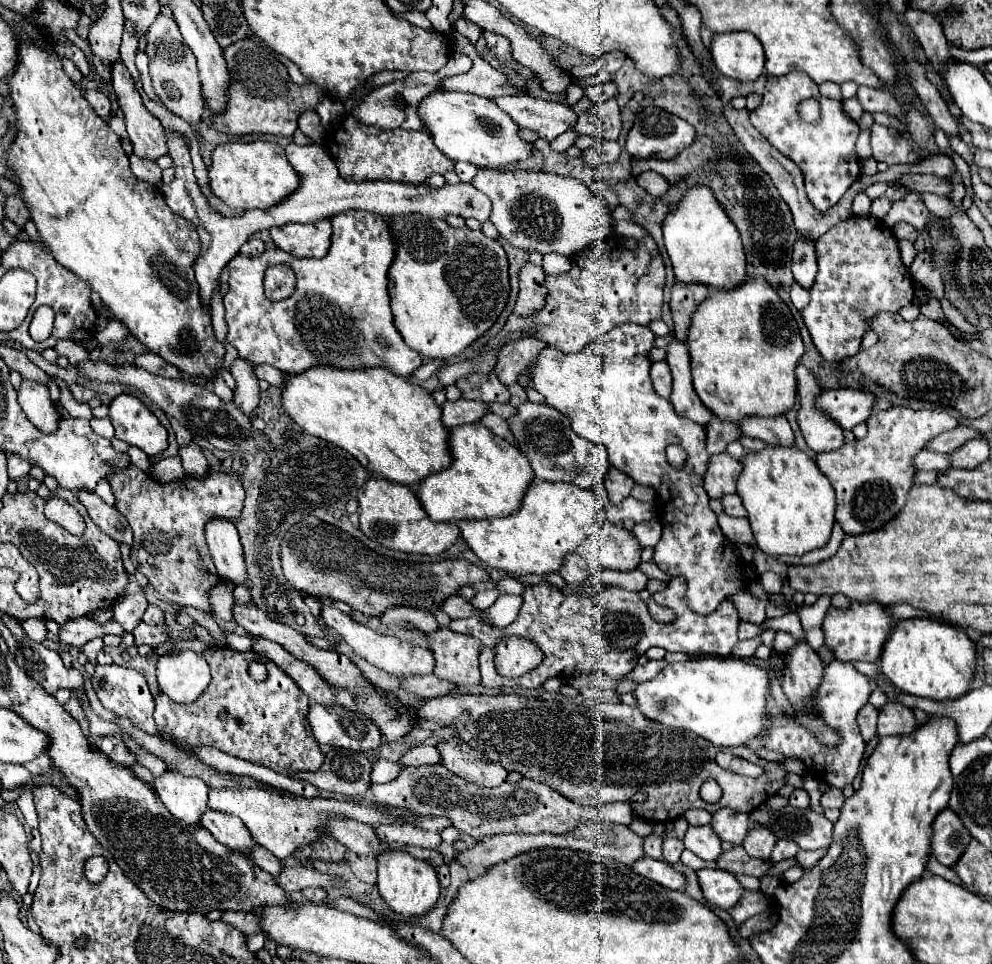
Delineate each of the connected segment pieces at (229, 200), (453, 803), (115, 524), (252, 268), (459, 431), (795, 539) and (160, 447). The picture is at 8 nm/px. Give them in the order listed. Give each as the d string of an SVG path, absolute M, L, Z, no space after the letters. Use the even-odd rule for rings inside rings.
M255 140L255 142L227 142L219 144L211 152L209 170L209 186L211 192L227 204L231 210L253 210L253 208L269 208L271 204L279 204L279 200L287 198L289 192L295 190L299 178L285 158L285 150L275 142Z
M441 764L419 768L407 766L393 782L371 784L371 792L381 806L405 808L417 816L447 818L457 830L473 836L475 840L509 832L564 834L573 830L581 820L587 820L585 808L575 806L543 782L523 778L519 782L503 782L497 788L483 788L449 772Z
M77 490L75 492L79 496L79 500L83 502L83 506L87 508L91 520L105 532L109 534L113 540L117 542L123 542L123 544L133 544L133 534L131 534L131 528L127 524L127 520L123 518L123 514L117 512L115 506L109 506L105 504L95 492L89 492L89 490Z
M337 214L331 218L333 234L331 248L323 258L297 258L279 248L265 250L259 256L237 254L229 262L229 292L223 296L225 322L227 322L227 342L237 348L239 358L249 364L269 364L283 374L299 374L311 366L335 366L335 368L365 368L381 366L397 376L413 374L421 356L407 348L401 334L393 326L393 314L389 308L387 294L387 270L395 256L395 246L391 232L387 230L385 218L375 214ZM273 264L289 264L297 272L295 296L281 302L265 300L263 279L265 270Z
M479 422L451 428L447 442L451 444L451 464L417 484L415 494L427 516L435 522L457 522L465 518L481 520L513 514L533 480L527 458L523 458L523 454L519 454L511 442L499 438Z
M767 446L759 452L747 452L741 460L743 472L737 480L737 494L747 510L757 548L769 556L803 556L809 550L827 544L831 528L835 524L835 490L821 474L817 464L797 446Z
M119 394L109 404L109 418L115 428L115 438L143 450L147 456L159 456L167 448L167 430L157 416L131 394Z

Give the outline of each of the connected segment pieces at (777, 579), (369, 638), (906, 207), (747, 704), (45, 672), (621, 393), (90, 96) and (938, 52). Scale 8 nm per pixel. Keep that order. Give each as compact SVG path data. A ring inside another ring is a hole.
M765 572L765 574L761 574L761 578L759 578L759 584L761 584L761 588L763 588L767 594L777 594L777 592L781 592L783 578L781 578L779 574Z
M323 600L319 604L321 604L321 620L325 622L325 626L331 628L333 632L341 634L343 640L355 650L355 654L365 658L373 666L377 666L377 668L381 668L381 670L385 670L389 674L395 674L395 676L403 676L403 674L431 674L433 672L435 658L433 658L431 650L421 648L421 646L413 646L409 640L399 640L395 636L377 634L371 628L351 620L351 616L347 616L345 612L337 610L331 600Z
M909 194L907 198L893 202L891 210L889 210L883 219L884 224L888 227L893 227L902 221L915 226L918 232L915 249L917 252L925 252L922 232L923 226L927 224L927 208L923 208L923 202L921 202L921 198L917 194Z
M691 658L683 664L667 664L653 680L643 682L635 688L635 698L639 710L645 714L645 718L663 724L667 728L679 728L689 730L713 746L743 746L749 738L755 738L761 734L765 726L765 718L769 714L767 708L767 672L763 672L759 666L753 666L745 660L735 658Z
M1 614L5 626L19 638L19 648L15 652L17 666L21 666L29 678L39 682L47 694L55 694L61 688L67 688L71 694L77 694L85 688L85 680L79 670L65 668L59 654L43 644L29 640L21 628L21 622Z
M619 326L597 339L587 350L579 354L563 354L557 348L543 348L533 362L529 374L529 386L535 388L551 408L559 410L573 422L577 436L583 436L595 444L601 444L615 468L629 474L637 484L657 490L657 512L663 520L663 536L655 546L655 564L669 576L685 576L687 580L687 602L697 614L711 614L719 602L739 592L739 562L733 554L733 544L723 536L717 526L717 516L709 508L709 498L703 490L703 474L707 470L709 454L705 450L705 428L675 414L669 400L659 398L651 386L647 358L653 348L653 334L647 326ZM679 444L687 452L683 468L673 468L667 462L665 448Z
M81 90L83 98L89 102L89 106L95 110L95 114L99 114L101 118L105 118L111 112L111 100L99 92L99 90Z
M907 8L905 18L911 24L911 28L913 28L917 40L921 42L921 46L923 46L929 62L933 64L935 72L939 74L943 68L943 62L947 62L951 56L941 24L931 14L915 10L915 8Z

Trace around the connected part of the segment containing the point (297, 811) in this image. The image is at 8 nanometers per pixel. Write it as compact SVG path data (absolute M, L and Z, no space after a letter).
M221 788L209 790L209 802L207 806L211 810L223 812L237 816L245 828L251 832L251 838L255 844L267 848L275 858L285 860L295 852L295 848L305 846L307 842L313 842L321 830L321 822L327 820L329 816L333 818L345 818L357 820L370 826L377 824L404 824L403 820L397 820L381 810L369 809L359 806L351 800L331 800L331 798L317 798L317 800L307 800L307 798L281 798L275 792L263 790L263 788Z

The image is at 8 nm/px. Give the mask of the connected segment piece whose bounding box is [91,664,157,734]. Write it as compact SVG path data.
M115 664L97 666L95 674L91 676L91 682L93 682L93 690L97 692L97 696L99 696L99 700L103 702L105 708L115 712L117 716L129 718L135 726L139 726L147 734L157 734L157 726L155 726L155 720L153 720L153 706L155 706L153 696L147 688L145 678L139 672L123 668L123 666L115 666Z

